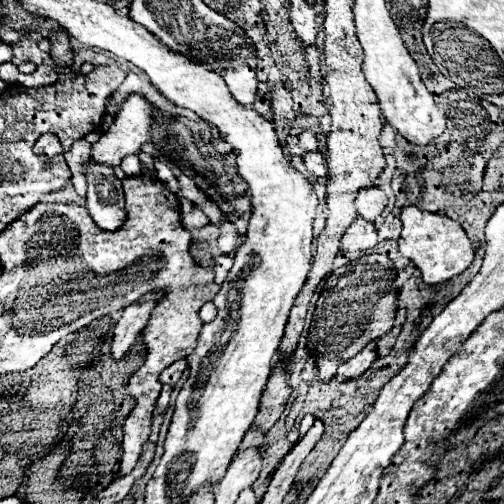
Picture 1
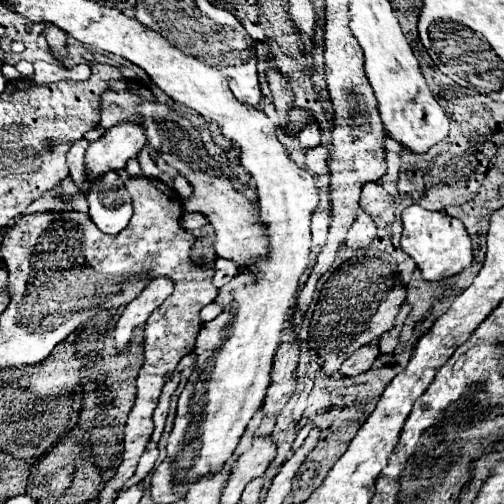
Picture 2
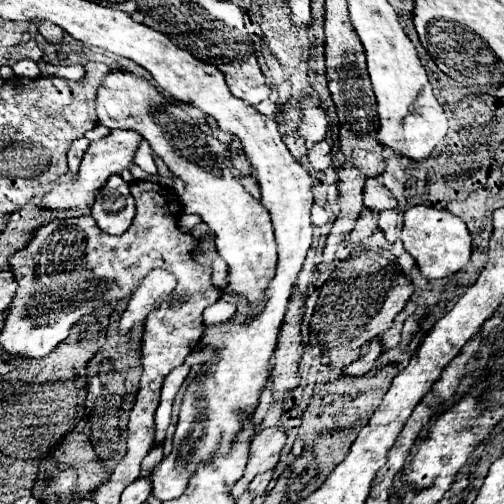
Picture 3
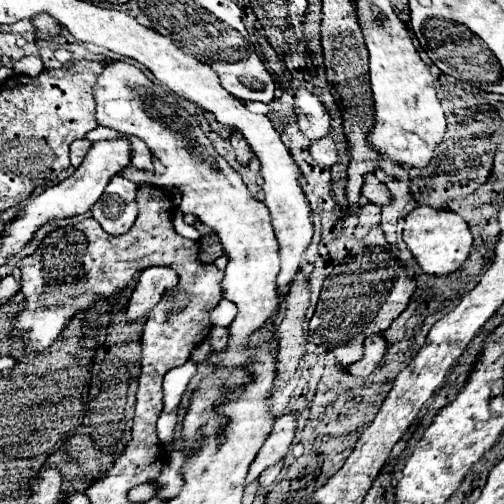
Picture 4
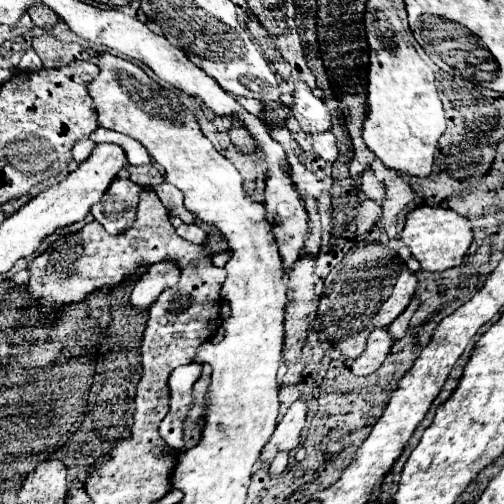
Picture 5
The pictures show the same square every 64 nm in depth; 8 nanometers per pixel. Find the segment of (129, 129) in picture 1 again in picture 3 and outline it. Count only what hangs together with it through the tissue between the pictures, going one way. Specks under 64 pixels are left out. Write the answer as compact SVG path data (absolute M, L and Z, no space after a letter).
M112 130L106 138L90 142L90 146L84 154L84 160L80 164L80 174L72 182L52 188L44 196L42 206L44 208L86 208L86 206L90 206L94 202L96 192L102 188L102 184L108 180L108 176L118 174L132 164L140 142L142 142L142 136L132 130Z

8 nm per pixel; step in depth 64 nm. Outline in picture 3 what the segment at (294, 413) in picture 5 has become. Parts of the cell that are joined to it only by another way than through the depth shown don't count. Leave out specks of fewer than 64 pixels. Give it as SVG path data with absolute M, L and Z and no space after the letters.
M280 426L268 428L254 436L254 440L250 444L250 458L248 458L244 476L232 488L234 500L238 500L238 496L242 496L246 492L246 488L254 476L258 476L266 470L272 470L278 464L284 442L286 442L286 434L284 434L284 428L280 428Z

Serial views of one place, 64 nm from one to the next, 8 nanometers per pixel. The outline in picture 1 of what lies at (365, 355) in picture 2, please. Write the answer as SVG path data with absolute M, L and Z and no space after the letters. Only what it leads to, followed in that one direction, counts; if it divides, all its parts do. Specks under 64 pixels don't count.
M376 342L368 344L368 348L362 348L352 360L346 360L338 372L336 372L336 378L342 382L342 380L350 380L350 378L358 378L362 376L370 366L372 362L378 358L376 354Z

